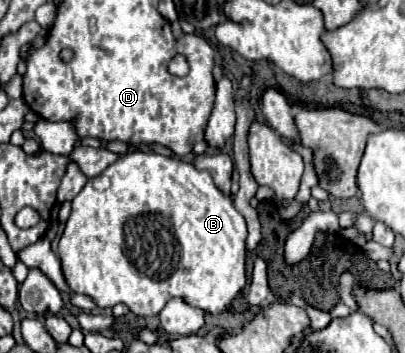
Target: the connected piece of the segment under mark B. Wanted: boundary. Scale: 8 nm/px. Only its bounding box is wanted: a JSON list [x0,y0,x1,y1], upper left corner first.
[57,151,247,317]

